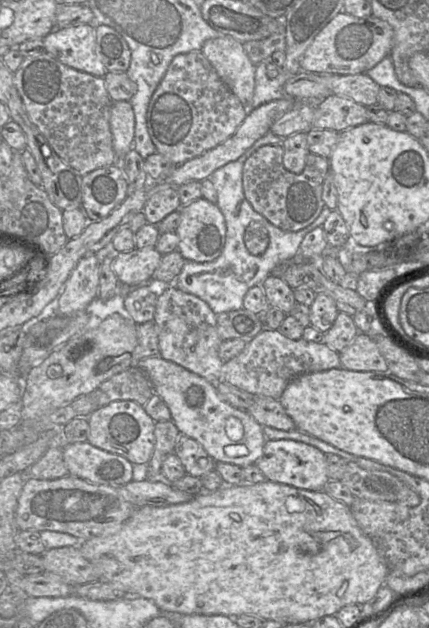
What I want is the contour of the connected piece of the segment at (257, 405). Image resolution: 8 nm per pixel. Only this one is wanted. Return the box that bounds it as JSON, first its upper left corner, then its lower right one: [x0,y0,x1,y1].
[247,396,296,431]

